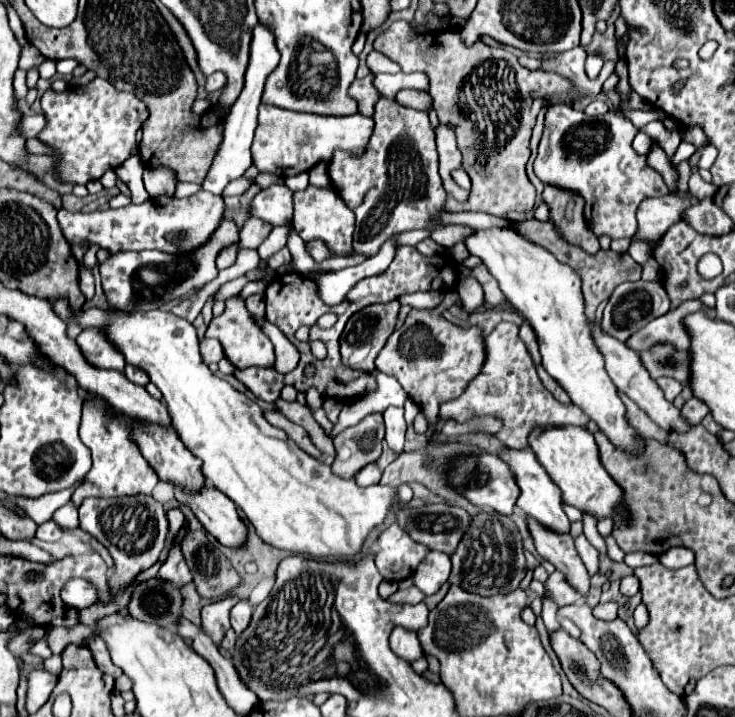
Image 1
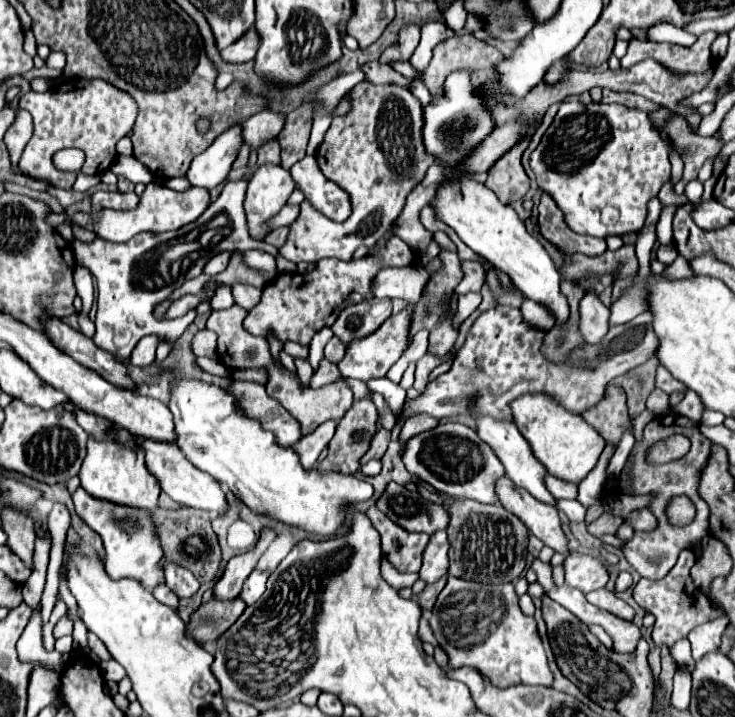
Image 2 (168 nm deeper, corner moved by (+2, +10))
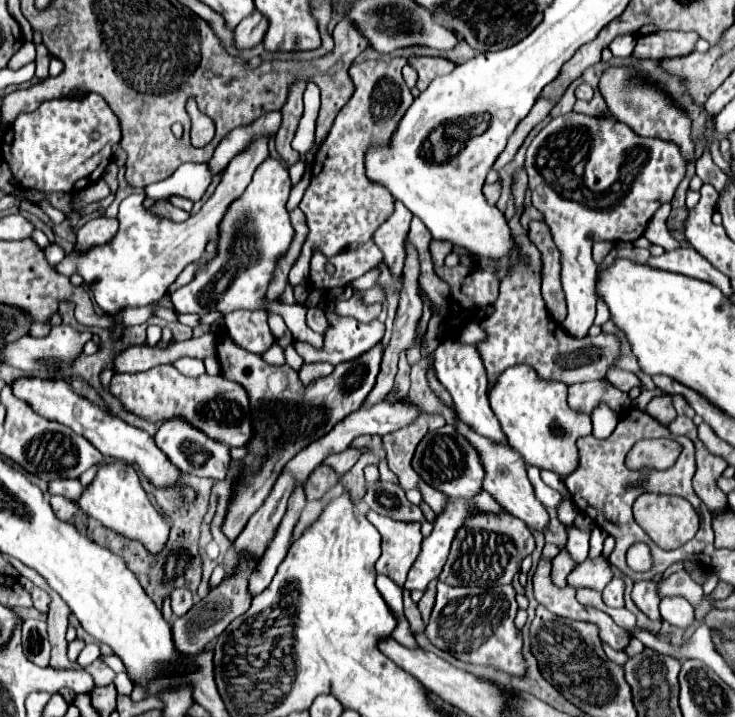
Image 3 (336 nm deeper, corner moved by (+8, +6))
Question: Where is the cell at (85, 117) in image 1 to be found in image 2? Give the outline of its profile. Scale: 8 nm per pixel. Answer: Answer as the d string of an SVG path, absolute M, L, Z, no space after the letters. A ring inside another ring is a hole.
M70 78L64 80L46 92L28 92L20 98L20 108L28 110L34 118L34 136L26 144L20 170L28 176L46 178L54 186L70 190L78 172L64 172L58 170L52 162L52 156L62 148L78 148L86 154L84 166L80 168L82 174L104 174L116 158L116 144L124 138L136 120L138 106L122 90L108 86L102 80L84 80L84 78Z

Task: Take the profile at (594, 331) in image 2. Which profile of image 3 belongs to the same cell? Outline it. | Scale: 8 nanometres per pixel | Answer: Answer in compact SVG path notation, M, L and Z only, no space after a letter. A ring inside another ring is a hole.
M578 112L552 118L552 122L538 132L526 152L528 188L532 192L532 204L542 212L546 224L552 230L554 242L562 254L562 288L566 294L568 316L562 328L574 336L584 338L594 324L596 316L596 264L592 260L592 244L600 240L608 242L634 242L638 240L660 204L670 202L674 190L686 176L684 154L674 142L662 142L660 138L640 138L632 134L628 126L616 122L616 118L598 118Z

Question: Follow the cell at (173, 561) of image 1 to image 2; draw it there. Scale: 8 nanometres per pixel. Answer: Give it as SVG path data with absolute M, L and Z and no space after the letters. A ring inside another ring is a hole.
M166 566L166 584L168 588L178 596L178 598L190 598L198 592L200 584L198 580L190 574L190 570L182 570L180 566Z

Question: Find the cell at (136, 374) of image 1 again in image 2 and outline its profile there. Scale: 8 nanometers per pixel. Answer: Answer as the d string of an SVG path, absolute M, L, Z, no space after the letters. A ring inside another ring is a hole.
M146 336L146 338L142 338L142 340L136 344L136 348L134 348L132 356L130 356L130 362L132 362L134 366L146 366L146 364L154 362L158 342L160 342L158 336Z

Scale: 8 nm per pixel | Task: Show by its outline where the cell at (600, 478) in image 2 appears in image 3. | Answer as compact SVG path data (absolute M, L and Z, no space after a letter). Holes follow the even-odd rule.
M598 406L594 412L592 412L592 426L594 426L594 436L598 438L598 440L604 440L604 438L608 438L612 432L614 432L614 428L616 428L616 424L618 424L618 414L616 412L612 412L608 406Z

